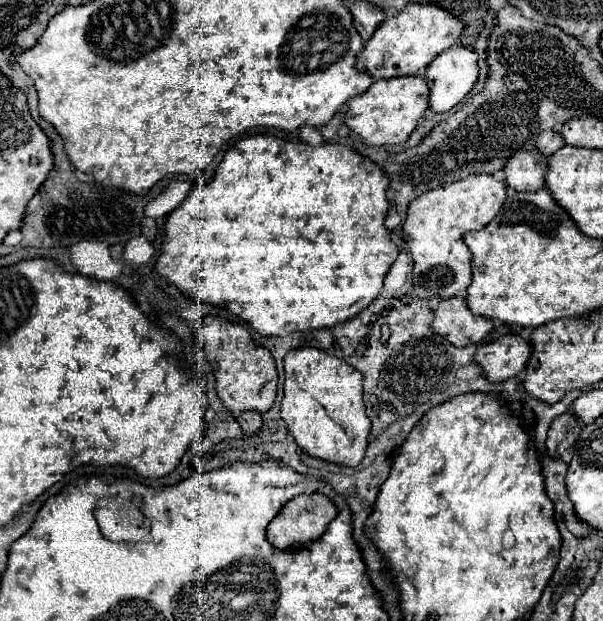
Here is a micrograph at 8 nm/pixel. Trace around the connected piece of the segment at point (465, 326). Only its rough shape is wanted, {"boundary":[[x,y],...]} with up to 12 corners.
{"boundary":[[463,297],[441,301],[433,327],[453,345],[483,341],[495,325]]}

